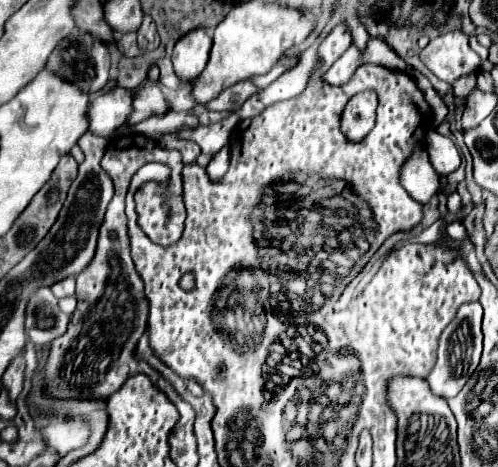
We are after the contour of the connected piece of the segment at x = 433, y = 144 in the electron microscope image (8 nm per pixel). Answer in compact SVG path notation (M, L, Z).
M432 133L428 135L428 151L430 151L430 159L438 175L450 175L452 171L460 167L460 155L452 139Z

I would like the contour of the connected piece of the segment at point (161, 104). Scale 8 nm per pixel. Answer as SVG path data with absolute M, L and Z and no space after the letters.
M152 65L148 69L148 81L136 91L136 99L134 99L134 111L128 117L128 125L134 127L140 121L154 117L154 115L166 115L170 111L170 103L164 99L160 85L158 85L158 67Z

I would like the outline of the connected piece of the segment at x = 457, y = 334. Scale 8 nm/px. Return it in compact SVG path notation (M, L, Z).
M474 301L474 303L464 303L458 309L458 315L454 317L454 321L444 329L444 333L440 337L440 347L438 347L438 361L436 361L434 369L426 375L426 381L434 395L450 399L450 397L456 397L460 393L460 389L466 385L466 381L472 375L472 371L476 369L476 365L480 361L480 353L482 353L480 323L482 323L482 305L478 301Z

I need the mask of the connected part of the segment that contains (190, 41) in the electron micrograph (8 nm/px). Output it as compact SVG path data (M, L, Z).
M196 29L196 33L188 33L188 37L182 37L172 53L174 73L182 81L194 81L208 63L210 47L212 37L204 29Z

